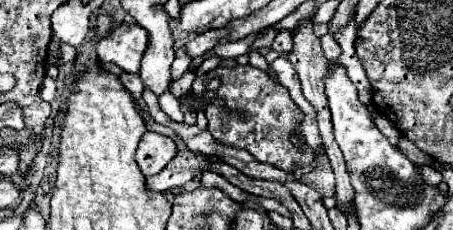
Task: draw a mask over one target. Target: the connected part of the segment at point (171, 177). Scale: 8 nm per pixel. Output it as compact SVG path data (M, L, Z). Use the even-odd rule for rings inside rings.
M180 150L174 156L174 160L170 160L168 166L158 176L146 178L146 186L154 192L166 192L166 190L186 184L188 180L192 180L196 172L208 170L208 168L210 168L210 162L206 158L196 156L190 150Z

